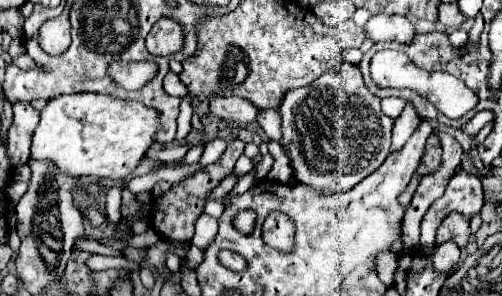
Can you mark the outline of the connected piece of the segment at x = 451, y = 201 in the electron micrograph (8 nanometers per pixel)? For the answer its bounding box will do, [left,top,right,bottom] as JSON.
[421,172,485,252]

